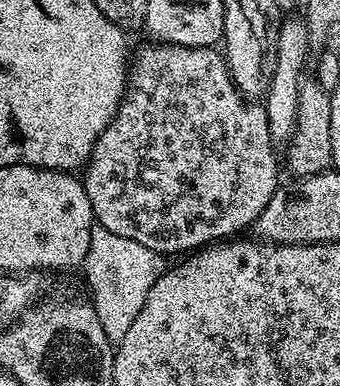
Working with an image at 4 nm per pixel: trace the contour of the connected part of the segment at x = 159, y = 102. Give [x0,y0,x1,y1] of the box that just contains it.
[82,45,278,255]

